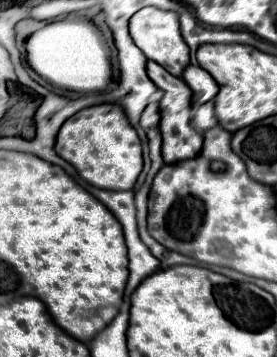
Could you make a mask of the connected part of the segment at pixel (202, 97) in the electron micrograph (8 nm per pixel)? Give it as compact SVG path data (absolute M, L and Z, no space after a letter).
M188 65L184 69L182 79L192 89L192 105L194 105L194 109L200 107L202 103L214 99L216 93L218 93L218 83L212 79L212 75L208 71L204 71L198 65Z

